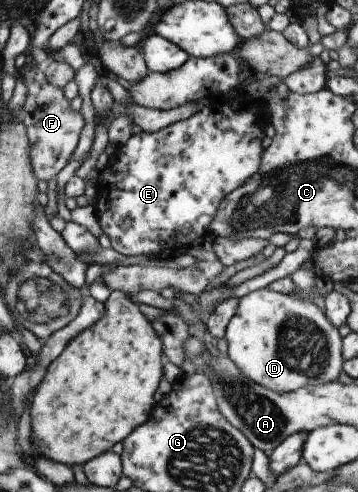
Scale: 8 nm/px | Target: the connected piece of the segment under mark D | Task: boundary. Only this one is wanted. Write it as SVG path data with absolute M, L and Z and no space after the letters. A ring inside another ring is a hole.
M267 288L248 292L238 300L232 317L226 324L224 337L226 358L244 378L273 393L284 394L298 388L335 382L342 370L341 337L337 329L324 318L324 314L310 301L292 294L279 294Z

